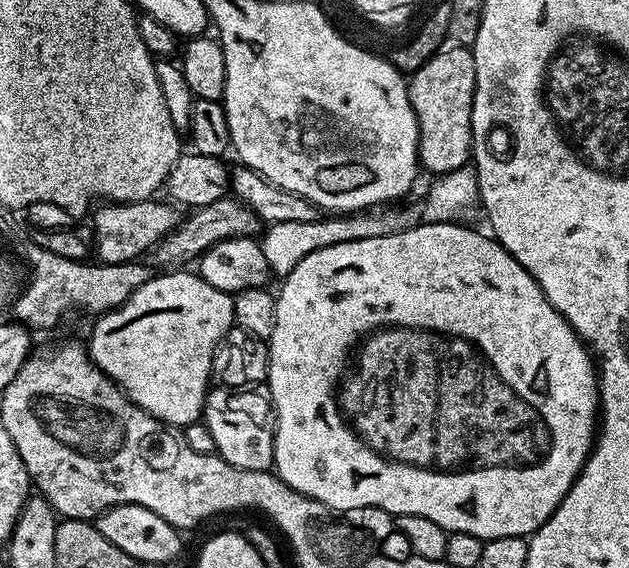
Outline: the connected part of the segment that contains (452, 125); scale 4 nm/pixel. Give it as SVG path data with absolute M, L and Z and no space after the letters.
M444 46L407 81L408 97L418 122L420 163L425 173L458 170L469 163L472 154L472 103L476 71L471 47Z

